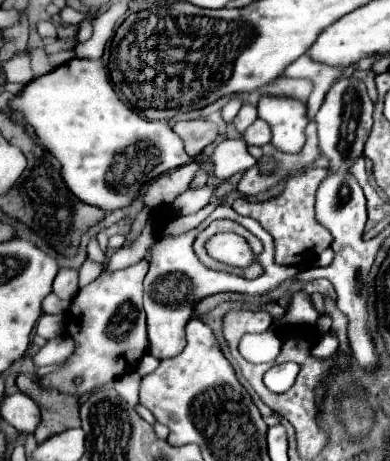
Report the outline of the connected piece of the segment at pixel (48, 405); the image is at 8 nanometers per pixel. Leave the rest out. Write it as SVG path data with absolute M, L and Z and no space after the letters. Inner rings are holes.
M20 374L16 378L16 386L20 388L20 392L30 396L40 408L42 420L34 430L38 444L64 430L80 426L80 414L78 414L80 398L78 396L64 394L56 388L46 388L42 384L36 384L36 380L32 380L32 376L28 374Z

